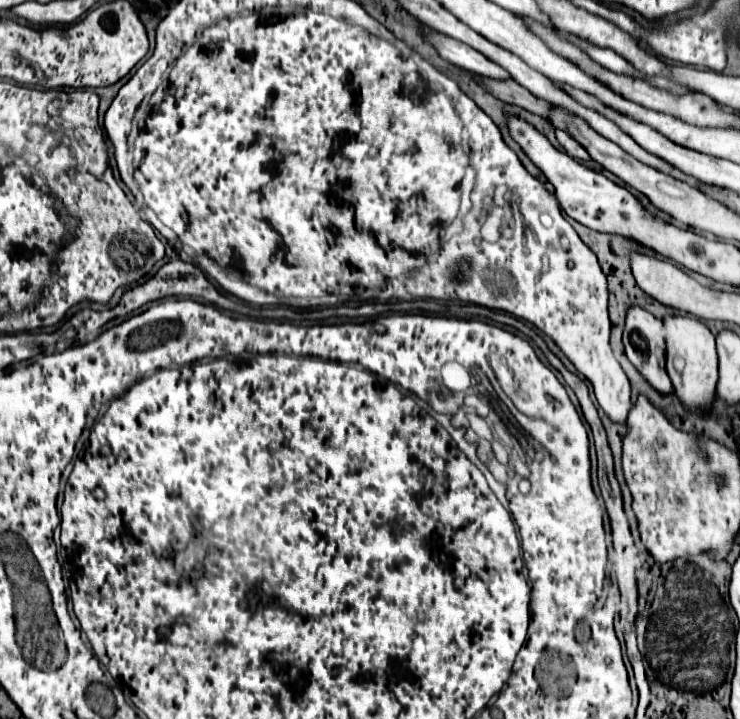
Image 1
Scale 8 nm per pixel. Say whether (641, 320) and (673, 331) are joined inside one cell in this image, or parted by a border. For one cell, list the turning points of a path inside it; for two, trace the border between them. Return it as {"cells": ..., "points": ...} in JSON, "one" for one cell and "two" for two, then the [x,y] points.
{"cells":"two","points":[[661,318],[663,323],[663,336],[665,339],[666,369],[668,375],[670,376],[670,379],[672,380],[674,391]]}

